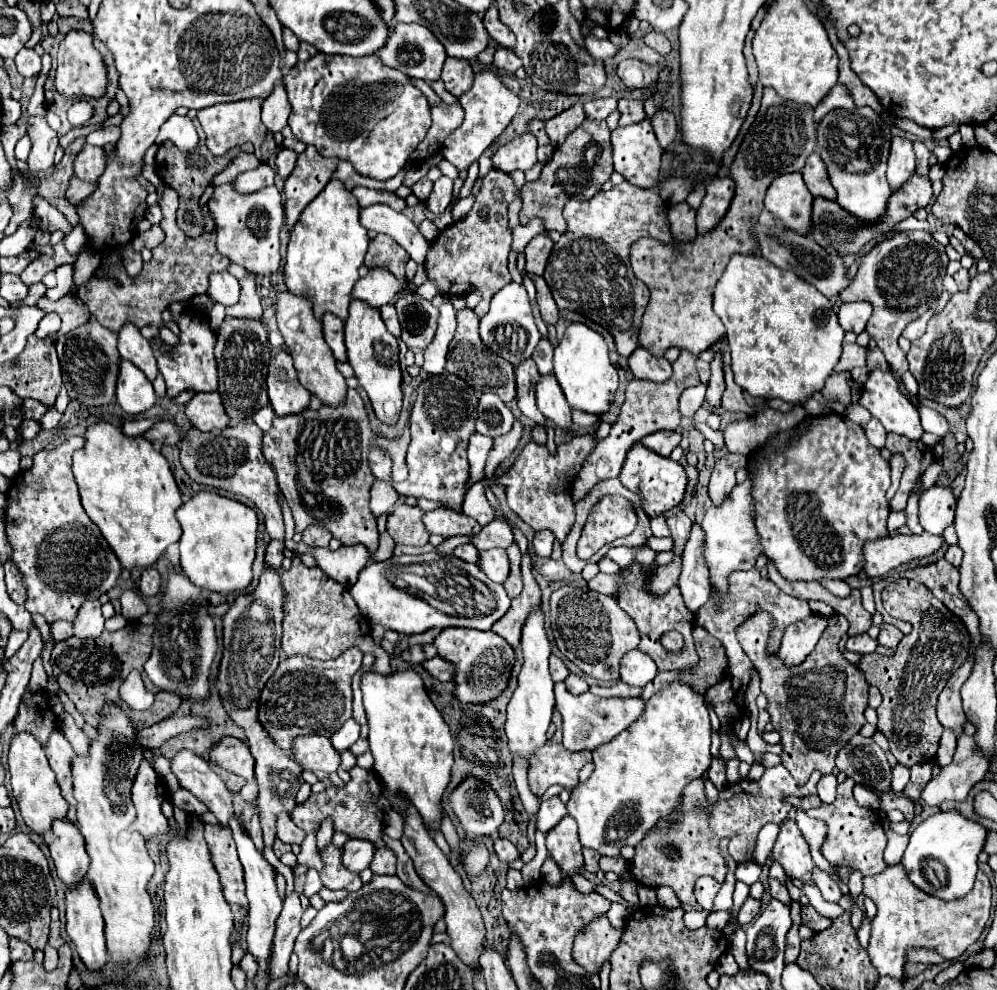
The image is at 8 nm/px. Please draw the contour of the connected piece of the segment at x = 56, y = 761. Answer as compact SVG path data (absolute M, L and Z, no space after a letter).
M56 730L56 734L50 736L48 744L46 744L46 756L50 762L50 768L56 774L56 782L60 786L60 792L64 796L64 800L74 806L76 800L72 796L72 758L76 756L70 742L64 738L64 734L60 730Z

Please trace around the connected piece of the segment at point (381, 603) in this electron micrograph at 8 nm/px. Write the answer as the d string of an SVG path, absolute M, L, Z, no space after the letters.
M436 552L422 556L392 556L384 562L370 562L362 568L350 594L362 616L386 630L396 630L398 634L422 634L432 628L444 630L454 626L490 630L510 608L510 598L504 586L490 582L478 564L468 564L454 554L442 556Z

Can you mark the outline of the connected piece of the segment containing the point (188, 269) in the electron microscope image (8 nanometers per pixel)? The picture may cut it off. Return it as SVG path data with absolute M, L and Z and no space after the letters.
M164 186L164 194L160 198L163 219L160 226L165 233L165 239L160 246L152 250L152 260L144 264L142 272L132 280L124 266L116 266L114 278L94 276L86 286L80 286L76 296L88 306L92 316L108 330L120 332L126 322L132 322L136 328L144 328L148 324L162 328L162 312L172 302L188 300L196 294L204 294L208 290L208 274L226 270L228 258L224 258L216 250L216 234L204 234L198 238L186 236L176 226L176 206L178 194Z

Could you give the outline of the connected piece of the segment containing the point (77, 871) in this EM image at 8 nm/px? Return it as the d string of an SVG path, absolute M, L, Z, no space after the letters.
M56 820L46 842L62 884L66 888L74 888L84 882L90 868L90 858L86 854L80 830L66 820Z

